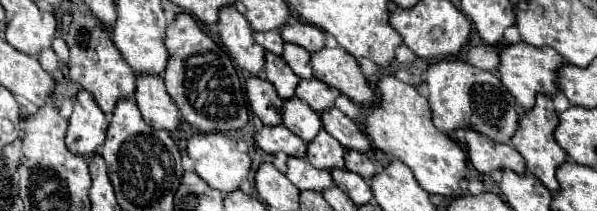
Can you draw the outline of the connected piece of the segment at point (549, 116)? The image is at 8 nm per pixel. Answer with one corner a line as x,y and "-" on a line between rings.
538,95
536,99
536,107
534,111
526,111
522,117
520,117
520,129
518,129
518,135
512,137
512,145
516,147
516,151
524,157
526,161
526,169
538,177
552,193
556,193
560,189
558,181
556,181
556,169
558,165
562,165
568,155
562,151
562,147
558,147
556,139
554,139
554,129
558,127
558,113
554,111
554,105
552,105
552,99
546,97
546,95

